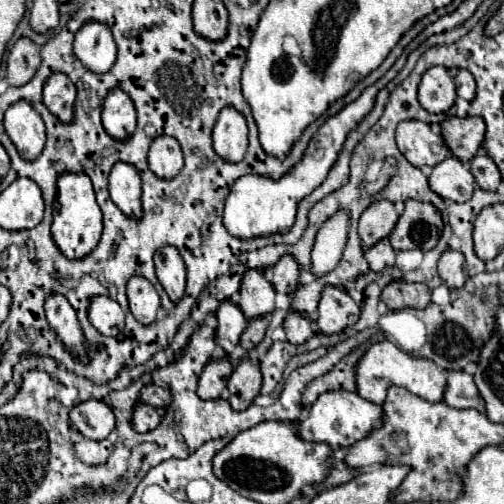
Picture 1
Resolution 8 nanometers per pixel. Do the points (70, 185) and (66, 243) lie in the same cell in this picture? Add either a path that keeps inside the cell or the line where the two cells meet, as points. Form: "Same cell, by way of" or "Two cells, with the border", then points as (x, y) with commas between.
Same cell, by way of (72, 243)

